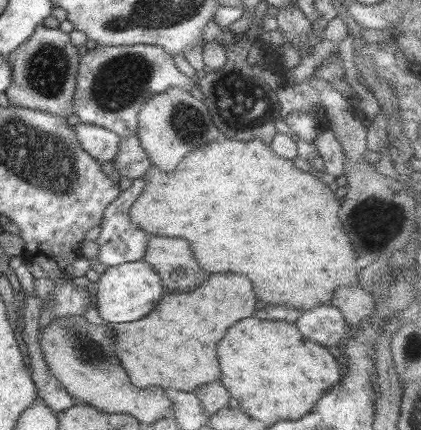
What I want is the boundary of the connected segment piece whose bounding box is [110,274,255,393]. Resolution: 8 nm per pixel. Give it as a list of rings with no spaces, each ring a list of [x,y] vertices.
[[[217,274],[194,288],[189,293],[165,293],[147,316],[135,322],[110,324],[115,338],[115,356],[120,360],[123,370],[127,373],[131,384],[137,388],[158,386],[174,393],[176,391],[190,392],[201,385],[213,383],[219,378],[219,366],[215,358],[215,344],[225,334],[229,324],[247,318],[255,312],[255,294],[251,290],[251,282],[245,276],[237,274]]]

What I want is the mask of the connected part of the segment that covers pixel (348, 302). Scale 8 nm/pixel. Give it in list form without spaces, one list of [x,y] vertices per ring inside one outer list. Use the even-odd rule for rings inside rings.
[[[361,286],[337,287],[329,300],[331,307],[337,308],[347,322],[351,331],[354,331],[359,322],[368,319],[372,314],[374,296]]]

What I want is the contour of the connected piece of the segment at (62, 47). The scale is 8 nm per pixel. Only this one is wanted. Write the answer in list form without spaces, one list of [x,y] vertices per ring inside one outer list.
[[[37,25],[31,36],[7,56],[8,65],[11,67],[11,80],[4,90],[8,104],[48,112],[55,116],[71,115],[79,57],[67,33],[58,28]]]

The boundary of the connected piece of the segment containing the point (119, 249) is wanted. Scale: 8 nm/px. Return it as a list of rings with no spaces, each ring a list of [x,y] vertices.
[[[134,179],[130,187],[121,191],[104,209],[98,226],[100,232],[94,240],[97,244],[98,262],[106,267],[115,267],[119,264],[141,261],[146,249],[147,235],[130,223],[128,208],[144,187],[144,179]]]

